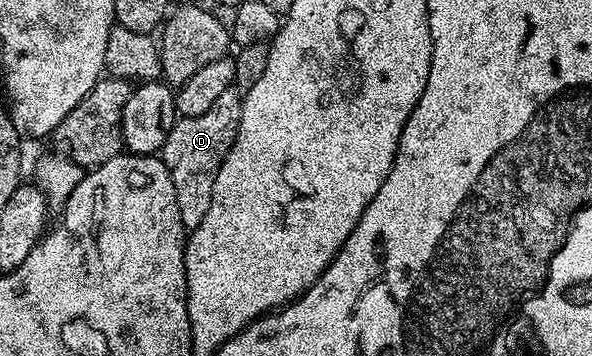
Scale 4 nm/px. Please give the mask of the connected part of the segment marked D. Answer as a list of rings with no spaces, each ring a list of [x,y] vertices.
[[[234,87],[224,91],[224,95],[220,95],[214,106],[204,111],[204,115],[175,121],[164,143],[160,156],[172,175],[172,183],[176,187],[176,207],[180,207],[182,227],[187,231],[200,227],[200,223],[204,223],[204,215],[208,215],[216,175],[238,134],[242,98],[243,94]]]

